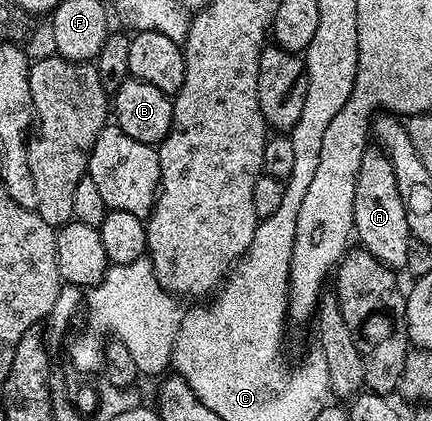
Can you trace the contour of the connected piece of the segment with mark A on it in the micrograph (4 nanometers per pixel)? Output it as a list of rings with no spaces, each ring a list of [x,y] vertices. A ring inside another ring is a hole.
[[[371,145],[358,156],[357,170],[353,175],[353,194],[354,234],[363,242],[360,243],[362,250],[373,253],[377,261],[381,261],[389,268],[406,268],[409,241],[412,238],[411,230],[405,217],[401,193],[397,193],[397,177],[393,175],[393,165],[386,150]]]

